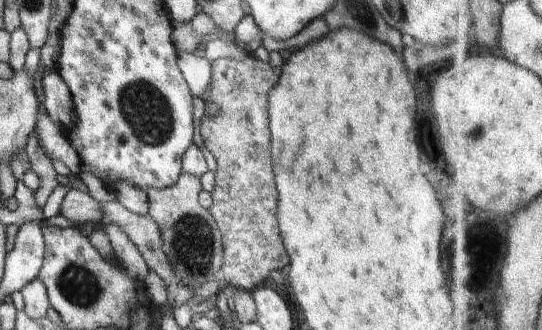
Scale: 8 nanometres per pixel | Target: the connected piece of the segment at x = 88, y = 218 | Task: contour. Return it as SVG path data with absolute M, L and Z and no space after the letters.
M74 188L70 189L64 196L60 214L78 227L82 224L98 226L102 216L104 216L100 204L92 196Z

